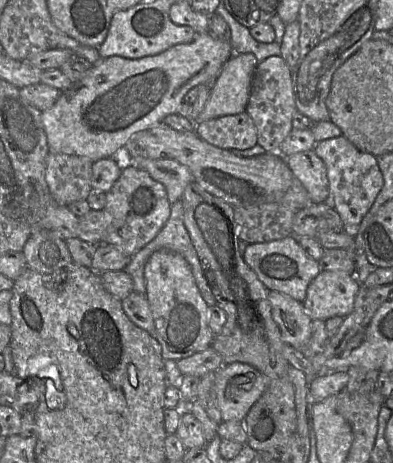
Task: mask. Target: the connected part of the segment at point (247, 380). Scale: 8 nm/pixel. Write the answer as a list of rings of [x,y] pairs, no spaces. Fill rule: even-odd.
[[[249,364],[222,365],[216,371],[215,391],[223,421],[243,421],[267,387],[267,377]]]

